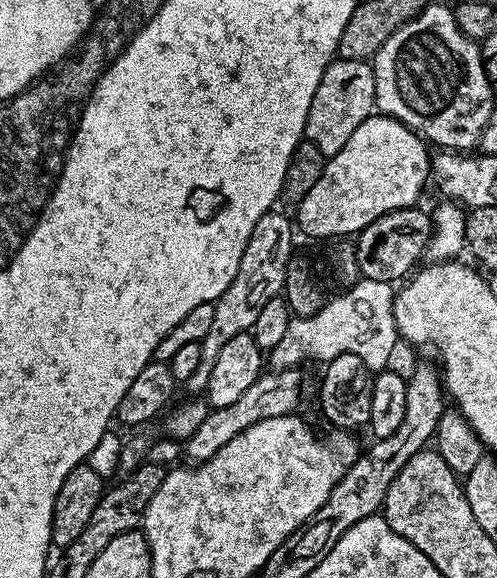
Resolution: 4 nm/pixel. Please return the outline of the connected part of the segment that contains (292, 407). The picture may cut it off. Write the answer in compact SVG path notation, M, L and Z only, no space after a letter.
M292 367L264 372L255 380L253 387L249 387L245 395L241 395L241 399L229 403L229 407L211 409L201 423L201 427L197 427L197 431L193 431L193 435L186 438L185 457L187 453L188 459L191 460L188 462L207 461L213 455L217 455L217 451L221 451L221 447L225 447L229 439L241 435L245 427L253 427L253 423L261 423L261 419L277 419L281 415L295 413L299 405L299 384L303 381L299 371L298 368Z

